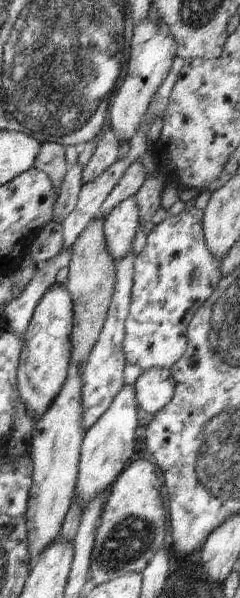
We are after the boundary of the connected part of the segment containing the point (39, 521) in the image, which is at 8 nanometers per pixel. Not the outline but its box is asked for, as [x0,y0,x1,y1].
[26,369,86,567]

